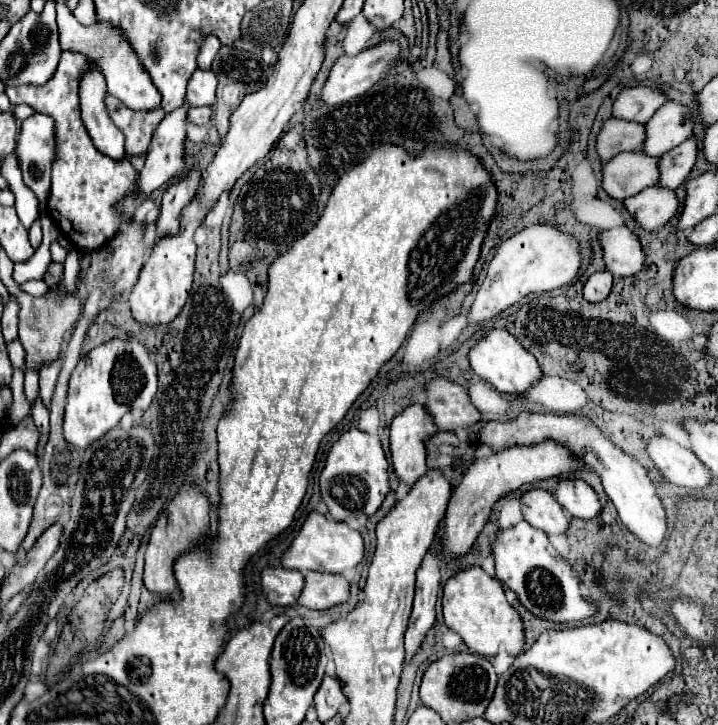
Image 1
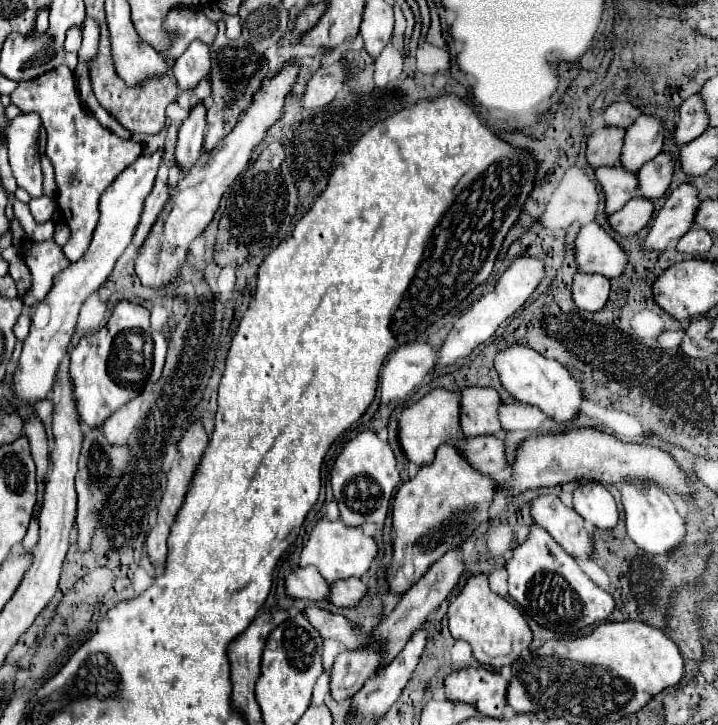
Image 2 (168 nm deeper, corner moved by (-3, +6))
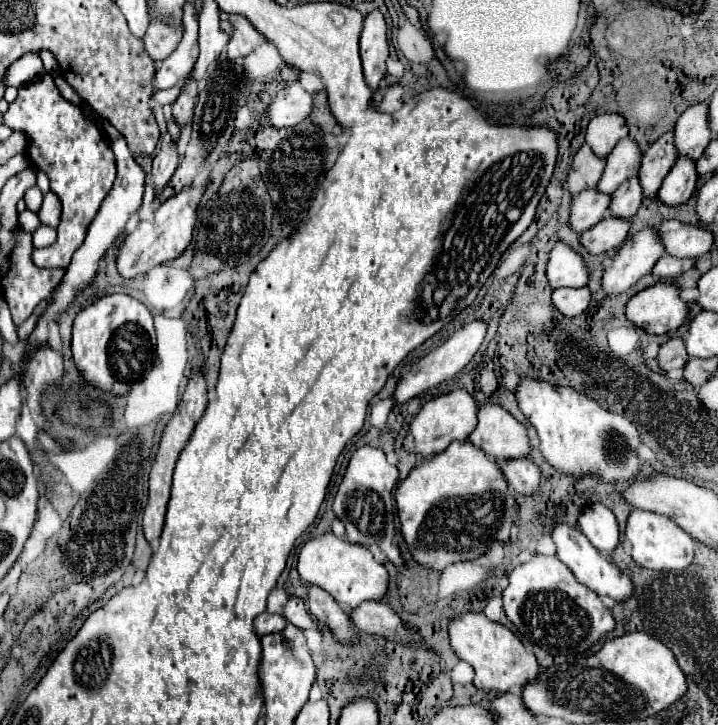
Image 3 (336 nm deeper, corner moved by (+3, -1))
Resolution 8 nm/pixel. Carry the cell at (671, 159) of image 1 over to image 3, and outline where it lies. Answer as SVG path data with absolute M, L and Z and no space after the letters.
M630 177L612 195L614 195L614 201L610 205L610 213L616 217L624 217L624 219L634 217L642 205L642 199L644 199L642 185L640 185L638 177Z

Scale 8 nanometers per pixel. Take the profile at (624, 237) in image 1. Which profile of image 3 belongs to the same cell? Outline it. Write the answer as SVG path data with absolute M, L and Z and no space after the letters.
M558 241L548 257L546 267L548 281L554 289L558 287L586 287L590 279L588 263L564 241Z

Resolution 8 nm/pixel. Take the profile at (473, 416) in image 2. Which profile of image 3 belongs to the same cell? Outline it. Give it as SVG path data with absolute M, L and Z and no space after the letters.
M496 403L478 407L478 425L468 435L468 441L496 461L526 457L530 453L526 427Z

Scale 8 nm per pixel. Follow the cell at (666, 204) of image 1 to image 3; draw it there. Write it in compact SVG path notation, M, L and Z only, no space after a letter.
M606 215L598 225L594 225L588 231L584 231L580 235L580 241L594 255L608 253L608 251L620 247L626 241L630 225L632 225L630 219Z

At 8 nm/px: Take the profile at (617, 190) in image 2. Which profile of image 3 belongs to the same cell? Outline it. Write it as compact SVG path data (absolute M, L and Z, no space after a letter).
M596 187L578 193L572 201L572 213L570 213L572 229L584 233L586 229L594 227L598 221L602 221L602 217L606 217L610 203L612 195L600 193Z

